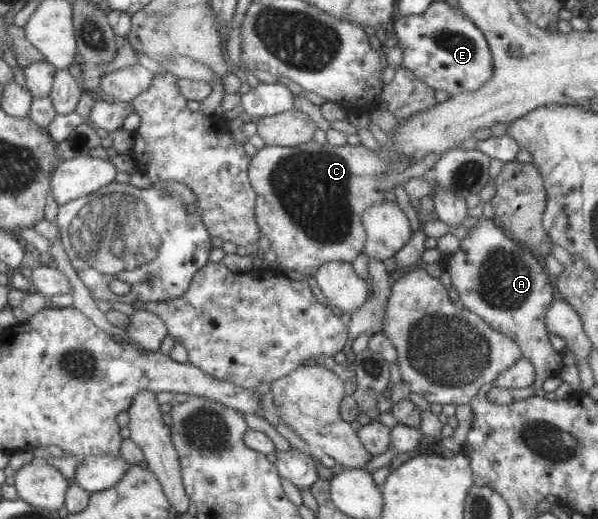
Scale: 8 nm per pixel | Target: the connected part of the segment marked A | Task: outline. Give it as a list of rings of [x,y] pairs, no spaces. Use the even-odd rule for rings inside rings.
[[[481,217],[474,227],[468,229],[466,236],[459,240],[459,244],[459,249],[448,255],[448,261],[445,264],[441,264],[442,271],[450,276],[451,286],[458,294],[458,304],[470,313],[481,317],[492,329],[511,338],[520,349],[522,358],[528,360],[535,371],[535,378],[530,385],[524,388],[491,387],[485,396],[496,405],[508,405],[525,397],[533,396],[534,391],[540,389],[547,377],[556,375],[563,367],[561,352],[554,351],[551,347],[544,323],[546,310],[554,301],[551,282],[545,275],[540,261],[531,254],[530,249],[520,242],[509,239],[495,219]]]

